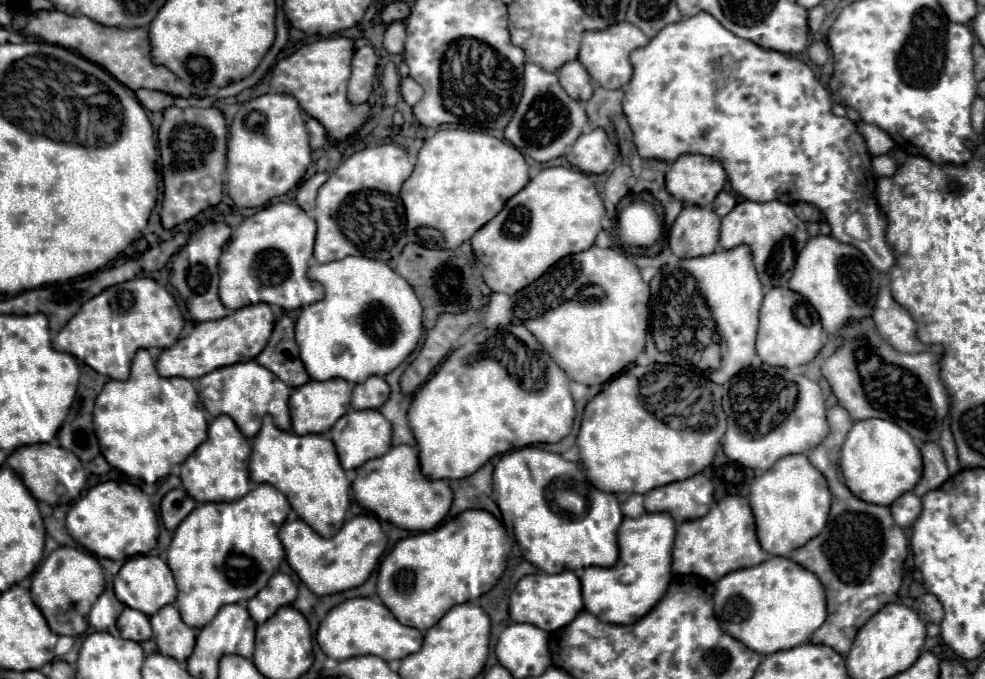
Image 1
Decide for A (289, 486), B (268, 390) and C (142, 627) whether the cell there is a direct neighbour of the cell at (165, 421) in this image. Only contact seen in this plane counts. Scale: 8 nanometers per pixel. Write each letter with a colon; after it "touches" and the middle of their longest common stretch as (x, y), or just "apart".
A: apart
B: touches (200, 399)
C: apart

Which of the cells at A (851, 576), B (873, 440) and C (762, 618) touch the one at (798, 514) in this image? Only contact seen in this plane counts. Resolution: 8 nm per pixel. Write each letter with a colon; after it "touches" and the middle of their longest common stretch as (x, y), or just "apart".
A: touches (830, 502)
B: apart
C: touches (778, 555)

